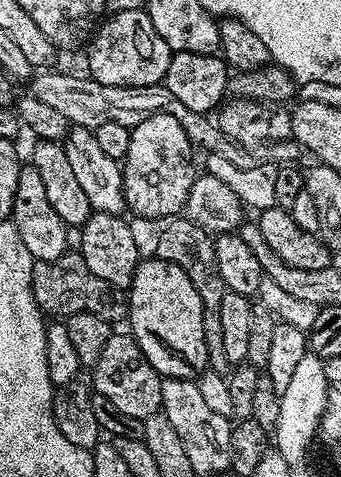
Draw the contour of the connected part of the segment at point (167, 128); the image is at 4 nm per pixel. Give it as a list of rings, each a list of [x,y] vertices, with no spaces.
[[[157,113],[133,126],[128,139],[128,155],[121,162],[122,194],[127,210],[138,217],[169,219],[181,214],[188,199],[189,189],[196,176],[190,166],[192,146],[180,119],[167,113]]]

